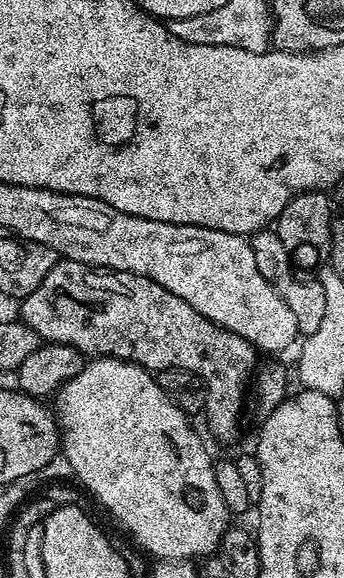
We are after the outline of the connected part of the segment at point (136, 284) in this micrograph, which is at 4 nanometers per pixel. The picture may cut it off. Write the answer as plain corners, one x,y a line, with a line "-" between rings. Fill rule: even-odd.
60,258
50,270
50,274
46,274
46,278
38,282
38,290
19,301
18,308
19,319
26,326
30,326
30,330
37,332
41,341
65,344
78,349
88,358
113,356
116,360
129,360
130,363
140,364
153,373
165,372
168,368
193,372
204,381
208,389
206,417
208,416
208,428
212,431
213,438
228,444
239,434
244,383
247,380
249,383
257,367
258,349
246,338
219,328
217,324
210,322
210,318
198,314
198,310
194,310
190,302
182,302
178,294
170,294
170,290
158,286
158,282
129,272
97,270
90,264

